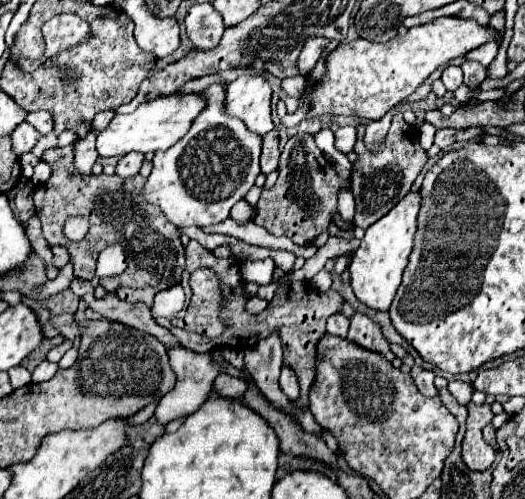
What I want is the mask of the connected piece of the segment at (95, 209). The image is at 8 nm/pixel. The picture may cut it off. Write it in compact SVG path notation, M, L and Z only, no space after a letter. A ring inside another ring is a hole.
M73 146L65 148L49 148L43 152L41 160L45 160L53 172L51 178L39 186L35 186L35 210L43 224L43 236L49 244L59 244L69 250L69 256L75 266L75 276L83 280L95 278L95 262L99 252L105 246L121 244L127 256L127 268L119 276L101 278L99 284L113 292L121 286L129 288L147 288L153 286L159 292L169 286L181 284L181 276L185 270L185 246L181 244L179 230L163 216L153 216L153 206L143 200L143 176L119 178L99 174L99 176L79 176L73 168ZM81 216L89 220L89 232L81 242L73 242L63 234L63 226L67 218Z

